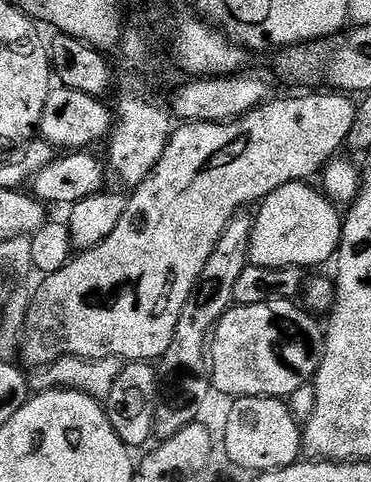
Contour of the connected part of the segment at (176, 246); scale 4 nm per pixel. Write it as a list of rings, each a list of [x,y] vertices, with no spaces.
[[[302,93],[299,99],[281,99],[275,97],[268,103],[263,103],[255,111],[250,111],[247,115],[241,115],[229,122],[201,123],[183,122],[175,126],[170,132],[170,140],[156,165],[152,169],[150,176],[133,188],[134,196],[131,194],[126,200],[124,217],[120,217],[120,225],[108,233],[108,237],[98,247],[93,247],[87,251],[75,254],[70,262],[64,265],[56,273],[45,276],[39,285],[38,291],[33,292],[26,318],[26,329],[24,332],[24,342],[22,347],[23,364],[37,365],[39,363],[51,363],[60,357],[75,355],[81,359],[103,359],[111,355],[123,361],[158,361],[162,358],[168,345],[172,342],[173,334],[176,333],[176,323],[180,318],[180,311],[184,309],[185,303],[192,294],[196,281],[200,277],[200,269],[208,262],[208,257],[212,257],[212,249],[216,249],[216,241],[220,241],[220,233],[228,225],[228,221],[233,215],[239,214],[249,203],[257,204],[266,198],[276,189],[280,189],[289,183],[309,180],[309,175],[317,176],[325,168],[331,159],[339,154],[341,147],[347,146],[346,138],[352,129],[354,120],[355,100],[346,93],[326,93],[330,95],[318,95],[322,93]]]

